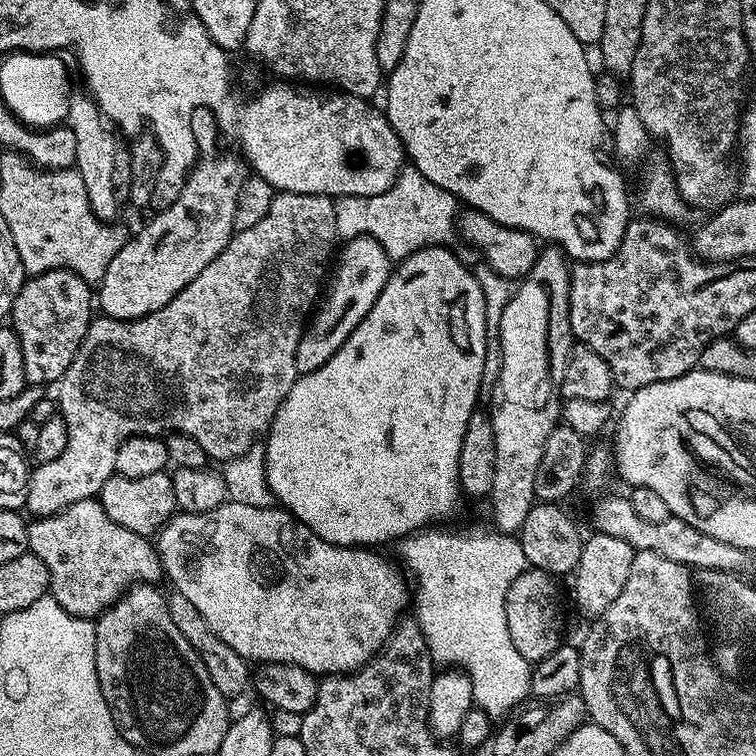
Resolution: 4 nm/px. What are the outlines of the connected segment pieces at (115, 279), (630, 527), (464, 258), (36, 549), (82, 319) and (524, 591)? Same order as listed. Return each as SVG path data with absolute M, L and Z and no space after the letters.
M200 108L192 115L192 133L196 139L196 150L200 157L188 173L188 181L178 192L178 200L169 209L155 213L141 233L125 239L122 250L114 254L106 274L98 285L98 308L111 320L137 320L154 310L162 310L180 293L218 254L232 241L234 226L234 209L238 207L238 194L248 181L250 169L239 155L231 156L228 152L216 152L218 129L216 117L209 108Z
M624 494L602 497L592 508L592 524L596 532L610 534L610 538L622 538L622 542L626 542L636 552L662 554L662 558L670 558L670 562L678 562L689 570L705 568L715 572L744 574L754 560L753 553L748 549L710 538L710 534L702 534L702 530L690 526L690 522L682 522L682 518L677 516L671 515L664 522L640 518L632 501Z
M405 166L400 169L394 186L386 194L373 196L338 196L336 206L336 231L341 241L347 242L356 236L372 236L386 250L393 262L404 260L423 248L443 246L451 248L453 254L467 268L475 270L482 263L482 257L476 247L466 243L458 231L458 201L450 190L434 186L426 174L416 168Z
M96 498L74 502L52 516L33 519L28 525L28 551L46 562L50 594L62 610L75 616L99 617L129 588L152 584L162 576L153 541L118 526L118 522L110 522Z
M55 268L25 279L12 307L10 326L22 344L22 362L29 385L55 385L66 374L94 319L92 308L94 312L93 285L86 283L77 272Z
M529 567L510 584L506 594L506 620L510 639L522 655L533 664L546 658L562 643L562 602L557 579L546 571Z

